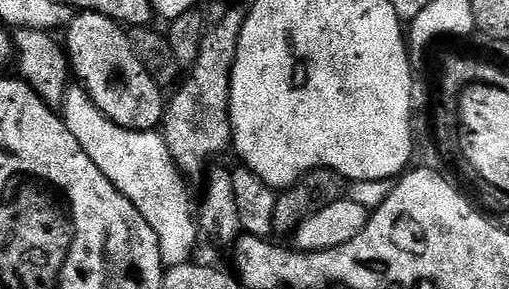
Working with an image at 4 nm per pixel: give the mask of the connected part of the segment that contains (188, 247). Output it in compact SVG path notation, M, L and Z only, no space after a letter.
M79 85L69 86L62 118L66 129L74 133L78 145L82 145L82 153L98 165L98 169L114 185L118 193L122 193L146 217L150 229L158 233L158 249L162 253L165 268L177 267L183 263L193 262L198 240L198 219L188 208L183 199L188 187L185 176L180 174L174 157L170 157L170 149L166 145L163 134L155 131L131 131L122 129L122 125L114 125L90 101L90 97Z

